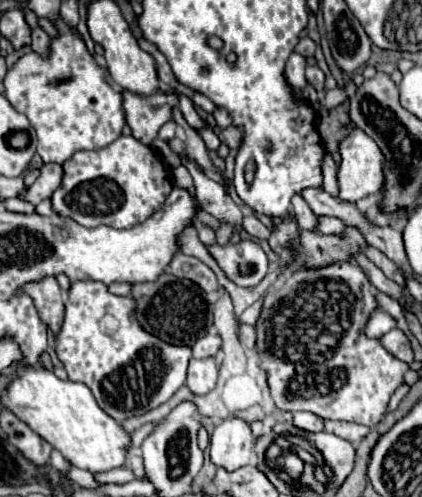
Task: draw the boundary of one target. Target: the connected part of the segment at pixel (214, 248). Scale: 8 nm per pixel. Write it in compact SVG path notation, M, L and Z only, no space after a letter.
M248 239L226 245L212 243L206 245L206 251L224 271L224 275L238 287L256 287L268 271L268 257L264 249Z

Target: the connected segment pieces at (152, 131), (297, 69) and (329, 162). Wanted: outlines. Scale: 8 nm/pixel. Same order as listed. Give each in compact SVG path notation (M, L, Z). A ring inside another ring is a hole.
M124 91L126 95L126 103L124 103L124 111L126 111L126 123L132 129L132 135L150 145L160 127L172 117L172 107L176 107L176 97L174 95L166 95L162 91L158 91L156 95L144 97L144 95L136 95L130 91Z
M292 53L290 59L286 61L286 69L284 69L284 75L286 75L288 83L290 83L292 87L304 89L304 87L308 85L304 71L306 71L306 57L302 57L302 55L298 55L298 53Z
M326 153L326 163L324 163L324 189L332 195L338 197L338 183L336 183L336 165L330 153Z

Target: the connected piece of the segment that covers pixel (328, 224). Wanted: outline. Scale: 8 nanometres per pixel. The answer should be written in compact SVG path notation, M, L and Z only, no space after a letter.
M318 217L320 219L320 225L318 225L318 231L324 233L324 235L338 235L342 237L344 235L344 223L336 217Z

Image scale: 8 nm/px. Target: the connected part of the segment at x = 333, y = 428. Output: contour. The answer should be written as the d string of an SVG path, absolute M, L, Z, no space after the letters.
M326 421L326 429L328 433L334 433L342 439L348 439L352 443L360 443L366 433L370 431L366 425L358 425L358 423L346 423L346 421Z

